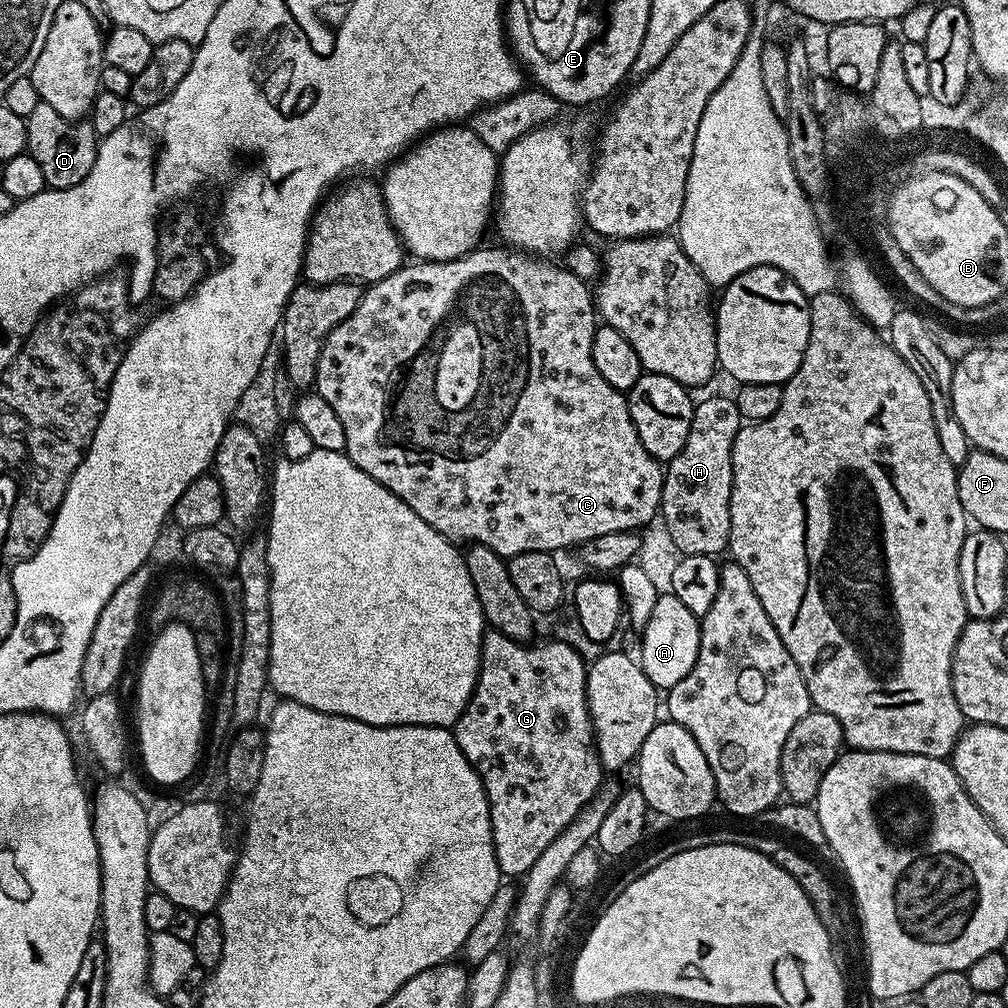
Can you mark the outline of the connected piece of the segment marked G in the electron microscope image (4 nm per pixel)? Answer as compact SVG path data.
M495 630L485 631L480 651L480 673L476 679L472 696L464 708L464 713L456 719L454 725L458 746L462 750L462 754L466 754L466 758L474 766L476 773L479 774L480 781L484 783L484 789L488 795L494 854L500 867L500 875L504 878L525 876L530 870L530 866L534 866L538 854L542 854L542 850L546 850L546 846L550 846L550 842L554 842L554 838L558 838L558 834L562 834L562 830L566 830L566 826L570 826L573 818L590 802L590 798L594 798L594 794L600 791L606 780L604 767L600 764L600 756L596 753L596 735L592 733L592 719L588 709L588 691L586 690L588 681L586 660L583 660L564 640L544 640L541 644L536 643L508 638L506 634Z

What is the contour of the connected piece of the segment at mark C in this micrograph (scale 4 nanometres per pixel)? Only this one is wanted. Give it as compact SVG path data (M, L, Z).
M499 246L500 248L484 247L477 247L476 251L467 252L465 256L459 256L457 260L429 260L427 262L405 263L403 268L398 269L397 272L390 274L386 278L382 278L377 284L367 285L363 289L354 314L350 314L350 318L338 322L338 326L334 326L334 330L330 330L330 334L324 339L324 345L322 346L314 391L322 398L326 398L326 402L330 402L331 408L334 409L334 414L338 414L338 422L342 422L342 431L346 434L344 452L348 459L352 461L352 464L358 466L358 470L370 474L370 478L374 478L374 482L378 482L386 490L393 492L402 502L406 502L406 506L410 506L410 510L414 510L414 514L418 514L418 518L422 518L422 522L426 522L431 528L441 532L450 542L468 540L469 545L490 546L490 550L494 550L499 556L505 558L526 554L527 552L560 554L563 548L568 548L571 544L579 546L586 543L587 540L598 538L602 534L640 530L643 524L650 523L654 518L657 519L662 490L664 489L665 469L662 467L661 461L652 457L646 450L646 446L642 446L642 438L638 438L638 430L634 430L634 422L630 418L627 395L617 390L614 386L610 386L610 382L606 382L606 378L602 378L602 374L598 374L598 370L594 366L592 335L598 327L598 309L593 289L589 287L585 280L578 278L567 268L553 262L551 259L537 258L535 255L525 254L508 246Z

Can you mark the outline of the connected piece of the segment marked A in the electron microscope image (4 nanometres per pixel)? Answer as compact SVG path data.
M661 594L654 602L650 622L642 630L638 663L646 678L657 690L667 690L678 686L694 666L700 649L700 620L690 614L690 609L671 594Z

